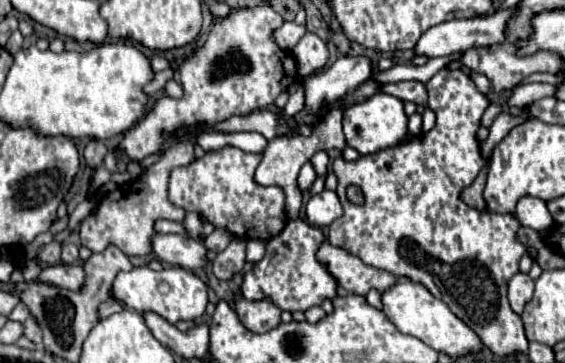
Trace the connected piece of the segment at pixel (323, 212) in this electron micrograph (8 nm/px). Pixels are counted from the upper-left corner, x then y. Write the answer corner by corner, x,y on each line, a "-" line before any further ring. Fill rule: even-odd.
323,190
321,194
313,196
307,202
305,214
307,214
307,222
311,226
323,228
323,226
329,226
333,220
337,220
343,214
343,208
333,190

